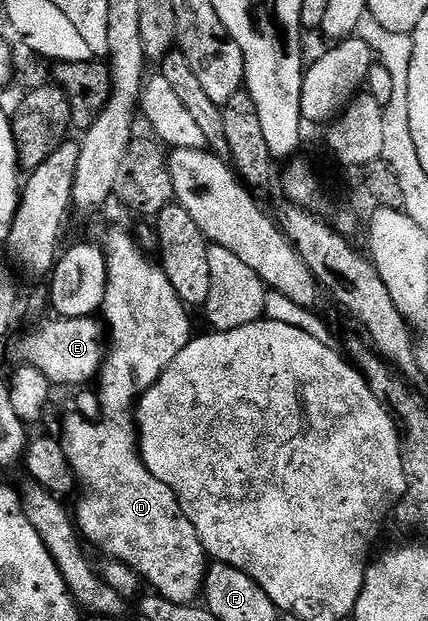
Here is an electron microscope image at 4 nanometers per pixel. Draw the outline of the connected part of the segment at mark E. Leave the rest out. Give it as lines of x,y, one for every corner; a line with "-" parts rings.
97,316
92,317
58,317
57,319
53,319
54,321
46,321
43,325
38,325
34,330
30,333
30,338
27,339
26,342
22,345
22,350
18,353
18,361
24,365
31,365
32,367
36,367
40,371
44,371
44,375
50,381
51,386
58,387
58,385
82,385
78,387
86,387
86,385
95,380
98,374
102,372
102,362
104,360
104,325
101,320

